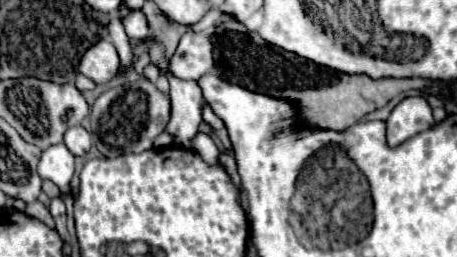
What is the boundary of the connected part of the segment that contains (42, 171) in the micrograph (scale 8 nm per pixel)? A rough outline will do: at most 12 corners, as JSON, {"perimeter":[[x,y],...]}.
{"perimeter":[[64,143],[42,151],[38,175],[70,193],[74,155]]}

